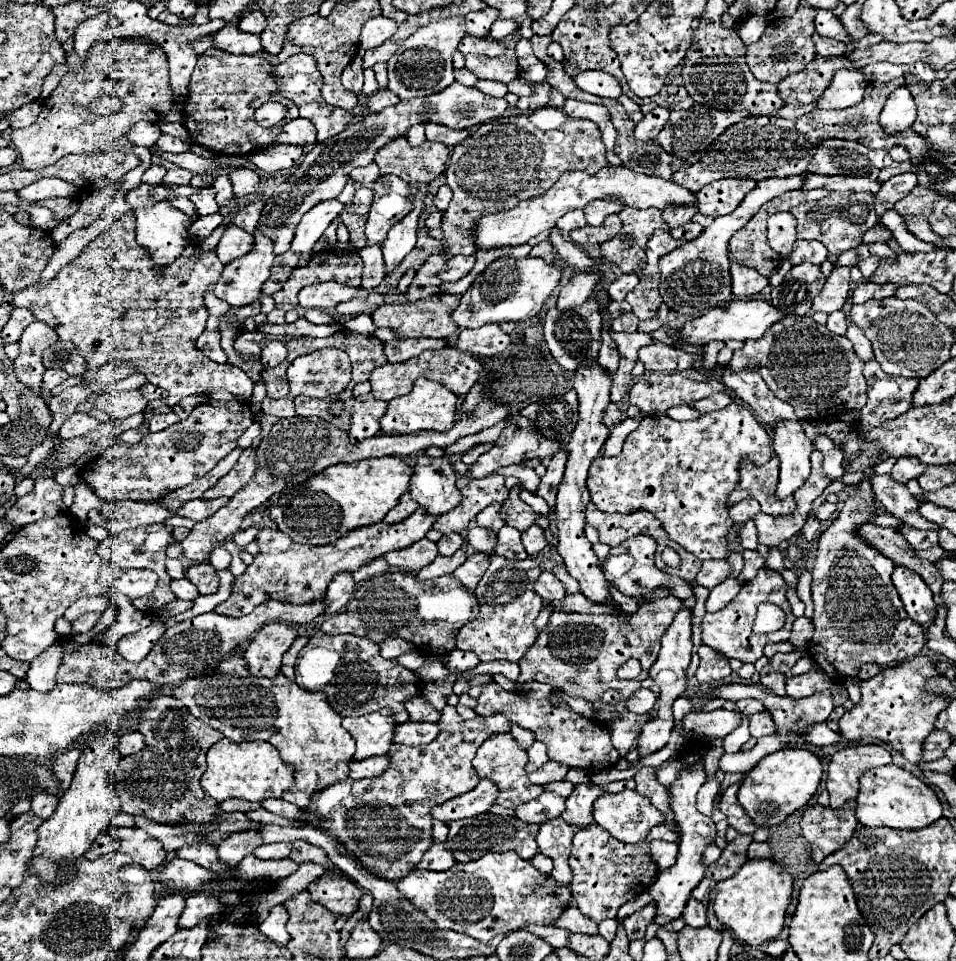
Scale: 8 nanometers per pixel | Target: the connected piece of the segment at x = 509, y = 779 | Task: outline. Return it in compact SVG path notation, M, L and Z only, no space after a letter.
M498 733L496 737L490 737L488 741L484 741L472 765L480 779L490 779L498 787L498 797L494 801L496 805L518 807L530 799L536 799L544 791L540 785L534 785L528 781L528 773L524 771L526 761L528 761L528 753L518 745L518 741L510 733Z

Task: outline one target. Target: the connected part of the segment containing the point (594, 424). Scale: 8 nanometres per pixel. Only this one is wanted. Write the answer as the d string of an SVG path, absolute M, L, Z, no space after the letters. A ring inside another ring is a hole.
M584 363L584 365L580 365L580 369L576 369L574 389L578 393L580 419L578 419L578 425L572 433L570 443L566 445L568 461L566 461L566 471L564 471L562 483L558 485L558 499L556 499L556 509L554 509L556 533L558 533L556 549L562 557L568 573L578 581L580 593L586 595L592 603L604 603L604 601L612 599L610 583L606 581L606 577L598 565L598 557L592 551L592 545L584 535L584 523L586 523L584 513L586 513L586 505L590 501L586 477L588 477L590 463L598 457L604 441L608 439L608 429L602 423L602 415L610 403L610 385L612 385L612 377L610 377L608 369L604 369L600 363Z

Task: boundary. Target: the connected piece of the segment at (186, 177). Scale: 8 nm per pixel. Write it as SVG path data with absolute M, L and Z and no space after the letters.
M154 155L152 163L158 163L158 165L166 167L166 175L164 175L162 183L166 183L166 185L170 185L170 183L182 183L182 185L186 185L186 183L190 183L190 177L192 177L190 171L186 171L186 169L182 169L182 167L170 163L170 161L166 161L166 159L162 159L160 155Z

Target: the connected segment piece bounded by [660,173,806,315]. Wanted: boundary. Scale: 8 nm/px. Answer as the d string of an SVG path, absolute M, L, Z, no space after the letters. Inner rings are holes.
M792 175L792 177L782 177L782 179L764 179L760 181L740 203L740 207L725 216L718 216L710 227L704 229L704 233L686 245L674 249L672 253L664 255L660 259L660 269L662 269L662 279L660 279L660 295L664 297L664 303L682 315L698 315L706 309L712 309L720 305L722 301L728 301L732 297L732 281L730 281L730 259L728 259L728 241L730 237L742 229L754 213L774 199L776 195L782 195L784 191L792 189L802 189L804 187L806 175Z

